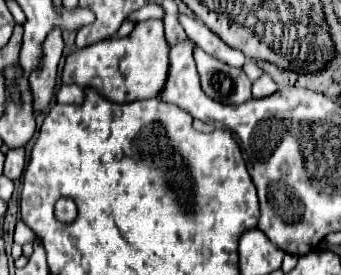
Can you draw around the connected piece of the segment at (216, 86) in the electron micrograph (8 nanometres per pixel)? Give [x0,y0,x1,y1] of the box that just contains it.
[194,48,252,104]

